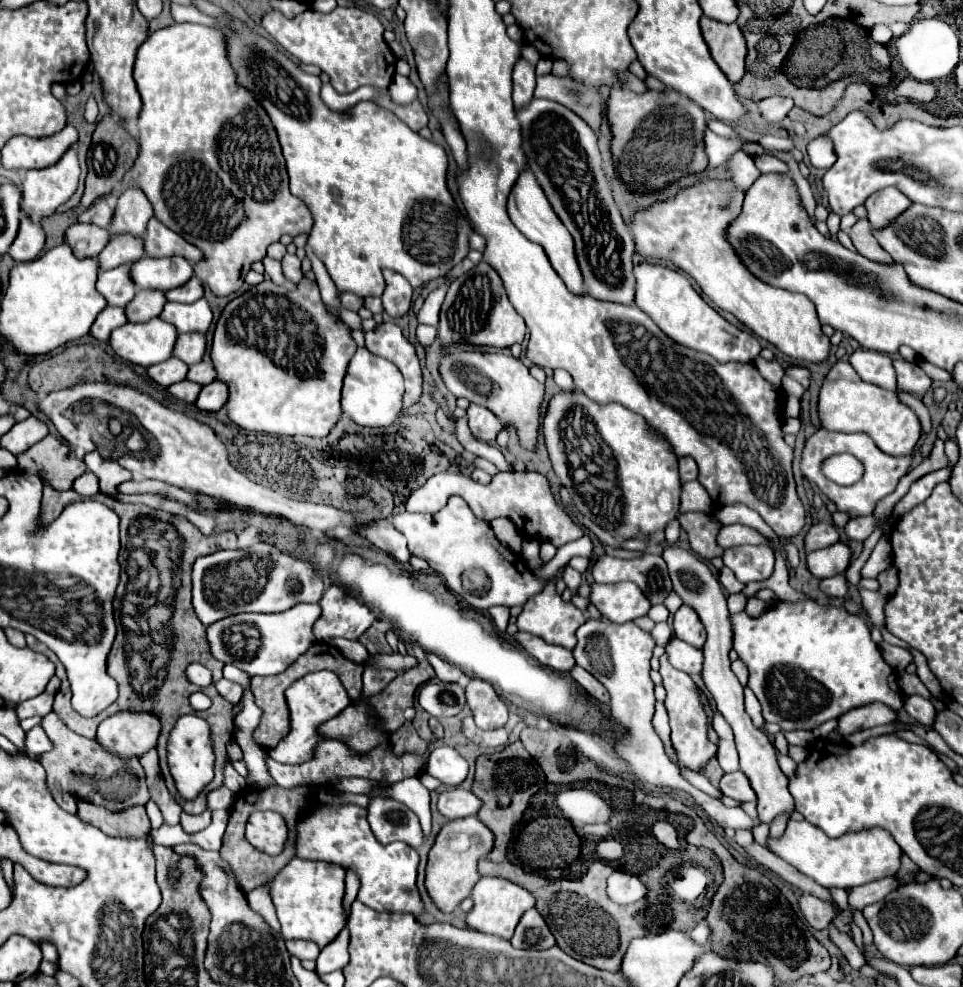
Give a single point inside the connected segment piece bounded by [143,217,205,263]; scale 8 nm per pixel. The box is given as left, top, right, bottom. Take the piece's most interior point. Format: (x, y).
(159, 241)

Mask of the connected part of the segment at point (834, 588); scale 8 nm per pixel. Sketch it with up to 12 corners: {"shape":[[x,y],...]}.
{"shape":[[845,575],[823,579],[819,587],[829,597],[843,597]]}

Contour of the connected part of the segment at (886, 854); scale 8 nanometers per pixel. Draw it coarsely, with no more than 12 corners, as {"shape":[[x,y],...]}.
{"shape":[[789,821],[767,847],[831,889],[853,889],[899,869],[887,831],[839,839]]}

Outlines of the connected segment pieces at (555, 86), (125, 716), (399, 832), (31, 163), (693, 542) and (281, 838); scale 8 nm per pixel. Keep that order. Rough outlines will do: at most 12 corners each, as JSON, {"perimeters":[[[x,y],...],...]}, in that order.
{"perimeters":[[[537,77],[535,97],[559,101],[593,129],[603,119],[599,91],[569,77]],[[121,711],[97,727],[95,741],[113,757],[155,747],[159,719]],[[371,797],[369,825],[379,843],[417,849],[421,825],[407,805]],[[71,123],[45,139],[13,137],[5,169],[55,165],[77,141]],[[710,513],[679,514],[691,549],[705,561],[723,557],[720,523]],[[253,813],[247,841],[279,855],[287,847],[289,829],[283,815]]]}

